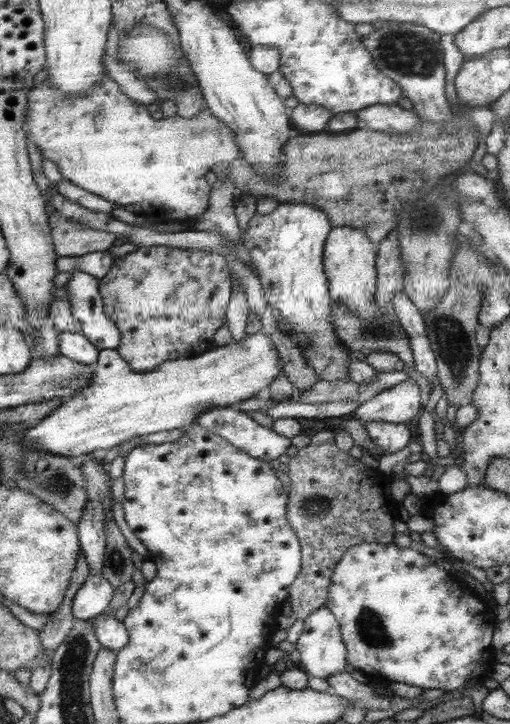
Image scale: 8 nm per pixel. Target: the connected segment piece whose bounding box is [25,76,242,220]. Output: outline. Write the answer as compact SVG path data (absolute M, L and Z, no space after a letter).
M110 76L102 79L88 95L63 97L58 91L51 89L49 82L33 83L28 94L28 112L25 115L30 141L40 147L43 158L52 160L62 176L100 198L113 204L125 207L126 204L142 204L148 200L158 208L164 216L172 220L186 220L192 216L204 214L209 207L210 186L206 182L206 172L210 164L227 165L231 160L240 159L241 152L234 131L227 127L205 105L201 104L201 112L186 118L180 115L154 120L145 104L136 102L120 91L118 83Z

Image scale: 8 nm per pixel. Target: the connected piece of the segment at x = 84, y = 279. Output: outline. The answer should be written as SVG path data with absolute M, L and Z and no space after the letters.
M72 271L64 276L73 317L81 324L81 333L99 350L120 346L120 328L105 313L100 282L90 273Z

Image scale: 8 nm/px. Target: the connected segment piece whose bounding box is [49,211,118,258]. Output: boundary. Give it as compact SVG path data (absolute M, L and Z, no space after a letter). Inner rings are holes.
M60 211L50 214L49 224L52 227L53 244L59 258L108 251L118 238L117 234L92 230L81 225L66 218Z

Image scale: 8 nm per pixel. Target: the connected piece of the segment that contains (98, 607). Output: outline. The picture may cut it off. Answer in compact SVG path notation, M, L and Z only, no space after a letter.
M89 572L85 583L72 599L74 619L86 622L102 615L109 608L108 604L112 602L114 589L102 573Z

